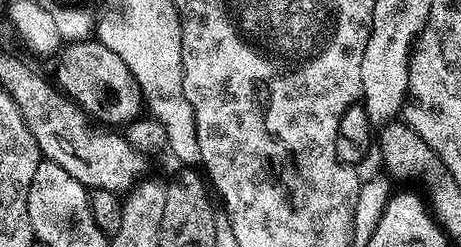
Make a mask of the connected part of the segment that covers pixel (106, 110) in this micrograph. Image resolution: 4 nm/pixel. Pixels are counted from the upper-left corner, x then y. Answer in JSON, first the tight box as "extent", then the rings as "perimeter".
{"extent":[55,39,143,126],"perimeter":[[[99,39],[65,43],[56,57],[55,85],[77,106],[82,107],[89,117],[103,125],[124,126],[141,115],[143,98],[133,74],[122,58],[106,48]]]}

